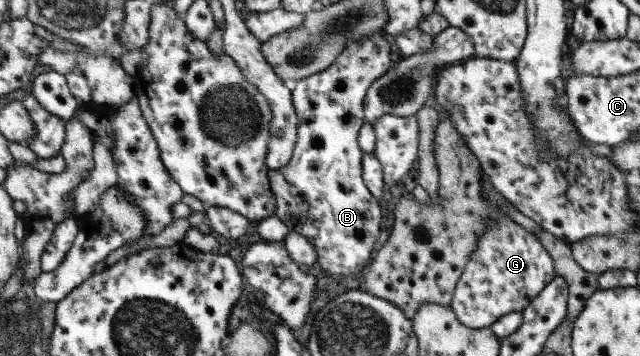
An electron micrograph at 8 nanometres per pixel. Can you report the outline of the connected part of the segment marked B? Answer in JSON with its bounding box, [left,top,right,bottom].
[269,31,394,276]

